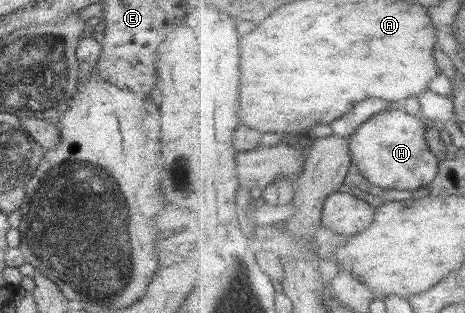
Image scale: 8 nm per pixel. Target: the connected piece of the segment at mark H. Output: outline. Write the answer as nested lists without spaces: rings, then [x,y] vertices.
[[[402,105],[388,108],[372,116],[349,138],[354,162],[365,178],[383,189],[414,191],[429,187],[440,174],[442,161],[433,152],[428,129],[419,114],[410,114]]]

